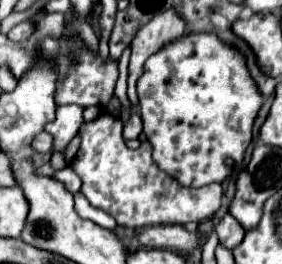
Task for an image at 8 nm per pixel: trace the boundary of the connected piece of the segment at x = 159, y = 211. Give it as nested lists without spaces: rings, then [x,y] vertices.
[[[102,113],[92,121],[84,121],[78,135],[80,149],[70,161],[70,167],[82,179],[82,195],[90,205],[112,215],[118,225],[138,229],[148,225],[186,225],[190,221],[202,223],[220,209],[224,197],[224,187],[220,183],[182,187],[156,167],[148,141],[134,151],[126,147],[122,121],[118,117]]]

